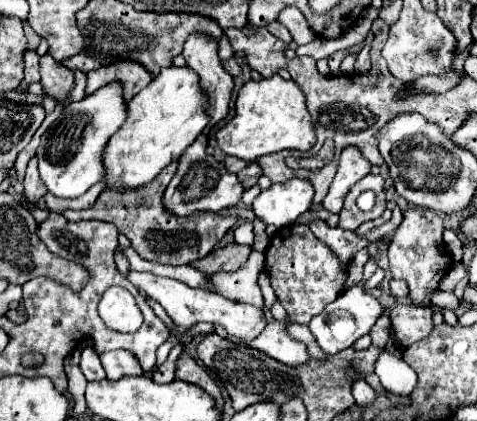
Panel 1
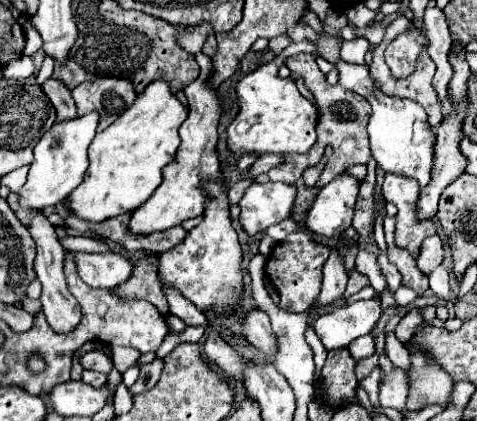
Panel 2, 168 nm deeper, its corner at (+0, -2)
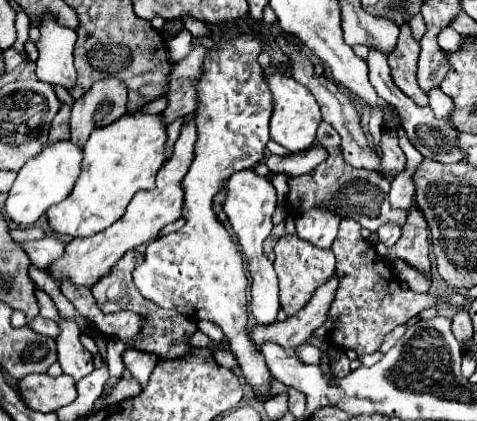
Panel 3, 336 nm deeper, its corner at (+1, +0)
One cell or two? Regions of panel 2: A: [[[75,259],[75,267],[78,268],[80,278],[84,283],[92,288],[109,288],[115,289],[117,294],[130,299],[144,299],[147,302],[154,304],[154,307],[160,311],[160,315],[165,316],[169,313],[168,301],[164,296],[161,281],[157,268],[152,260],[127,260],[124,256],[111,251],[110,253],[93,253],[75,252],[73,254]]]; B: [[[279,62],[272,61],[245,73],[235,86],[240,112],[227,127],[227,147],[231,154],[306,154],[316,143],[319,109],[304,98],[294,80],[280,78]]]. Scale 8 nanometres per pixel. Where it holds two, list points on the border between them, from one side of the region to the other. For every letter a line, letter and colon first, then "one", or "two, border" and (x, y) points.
A: two, border (132, 260), (130, 262), (132, 265), (132, 275), (114, 288)
B: one

